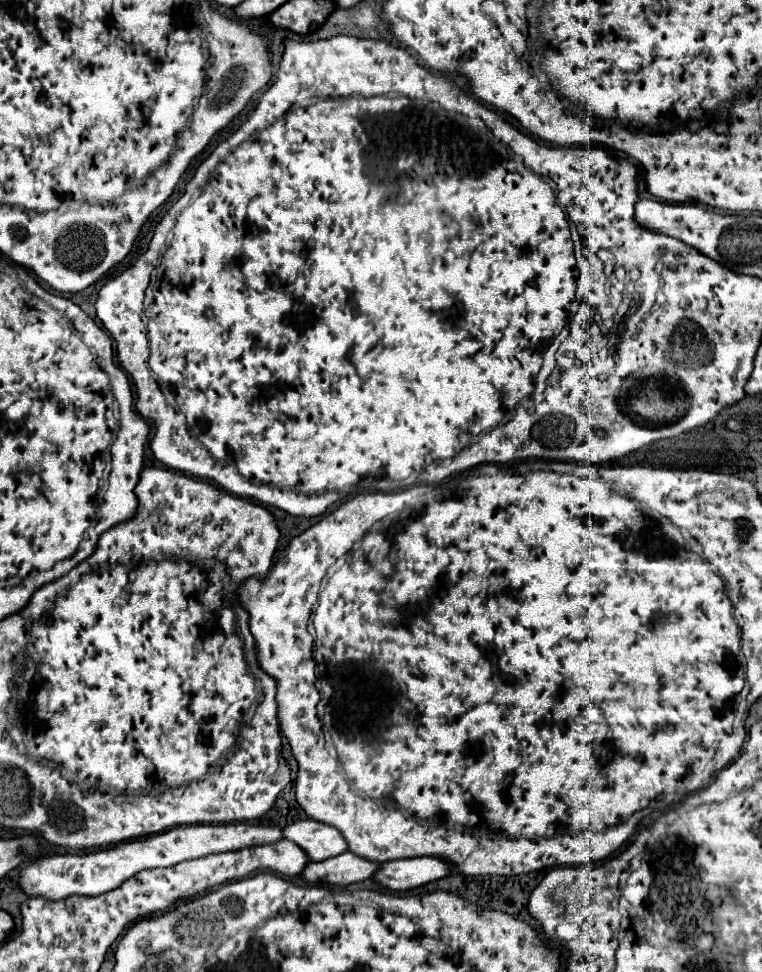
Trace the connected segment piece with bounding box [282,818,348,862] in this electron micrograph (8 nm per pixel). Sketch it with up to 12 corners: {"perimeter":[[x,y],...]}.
{"perimeter":[[310,818],[286,826],[312,862],[348,850],[340,832]]}

